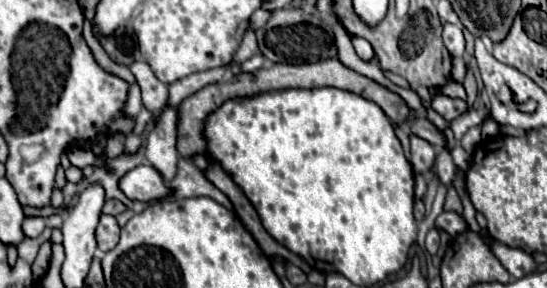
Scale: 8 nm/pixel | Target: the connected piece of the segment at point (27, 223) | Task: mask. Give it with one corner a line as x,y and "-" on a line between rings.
27,217
25,221
23,221
23,233
25,233
25,237
39,237
41,233
43,233
43,229
45,229
45,219
43,217

